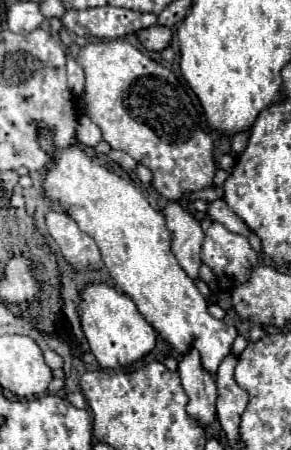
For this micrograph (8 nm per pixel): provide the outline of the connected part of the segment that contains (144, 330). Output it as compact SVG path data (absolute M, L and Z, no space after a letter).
M98 282L84 288L80 294L82 304L82 330L90 344L92 354L100 362L102 368L120 370L126 366L132 366L140 360L144 360L150 350L154 350L156 344L156 332L152 326L144 320L144 316L138 312L136 304L116 288Z

